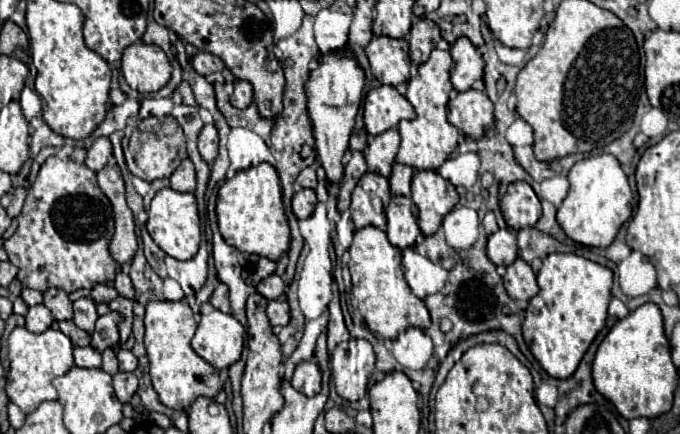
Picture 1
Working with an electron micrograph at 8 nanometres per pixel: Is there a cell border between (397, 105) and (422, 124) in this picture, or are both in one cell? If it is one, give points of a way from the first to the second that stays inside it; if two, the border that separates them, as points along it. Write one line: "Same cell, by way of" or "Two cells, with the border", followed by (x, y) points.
Two cells, with the border (398, 128), (398, 124), (402, 120), (413, 120), (416, 117), (415, 108), (405, 96)

